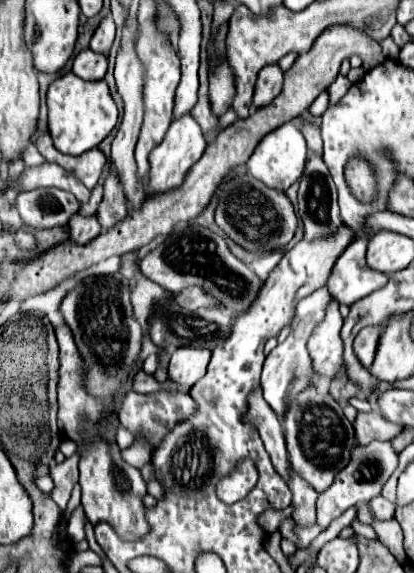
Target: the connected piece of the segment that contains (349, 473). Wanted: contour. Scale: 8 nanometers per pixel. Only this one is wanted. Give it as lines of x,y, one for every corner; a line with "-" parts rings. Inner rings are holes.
372,440
366,446
358,444
352,452
350,464
336,476
332,486
318,496
318,524
322,526
322,530
328,528
328,524
334,518
338,518
344,510
348,510
350,506
356,506
360,502
368,502
374,496
378,496
382,492
382,486
386,484
386,480
396,470
396,466
398,466
398,454
394,452
390,442

